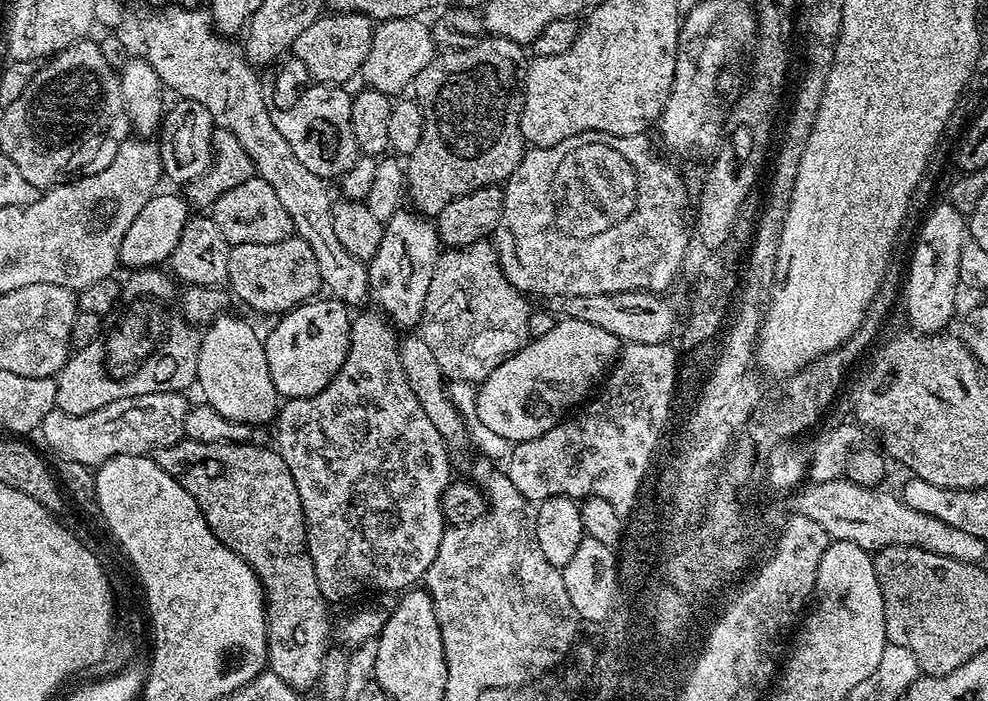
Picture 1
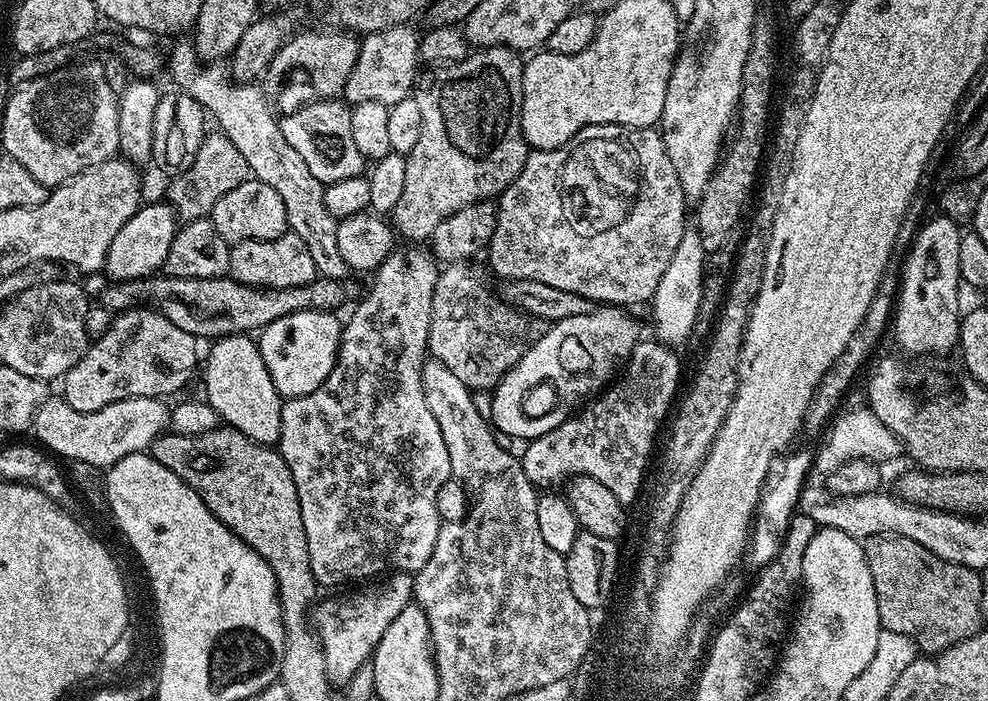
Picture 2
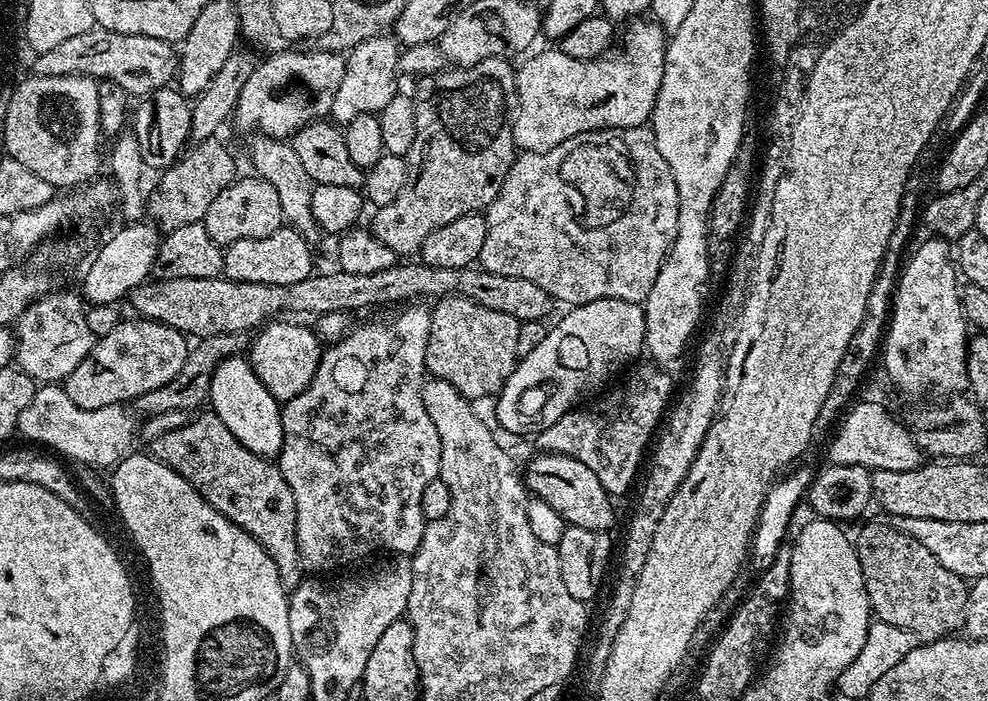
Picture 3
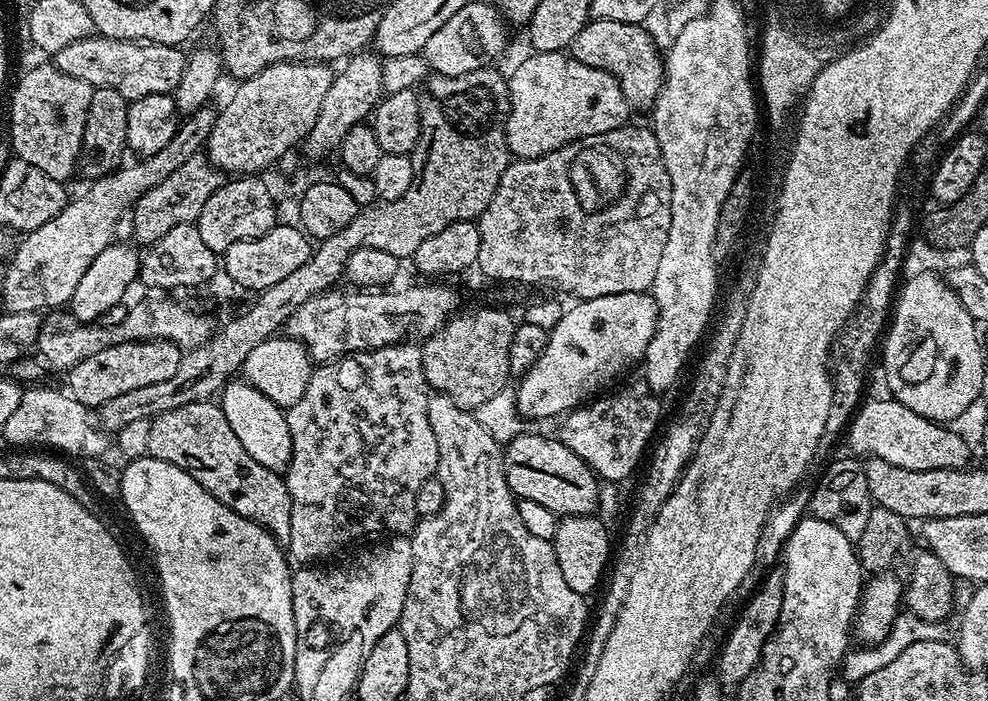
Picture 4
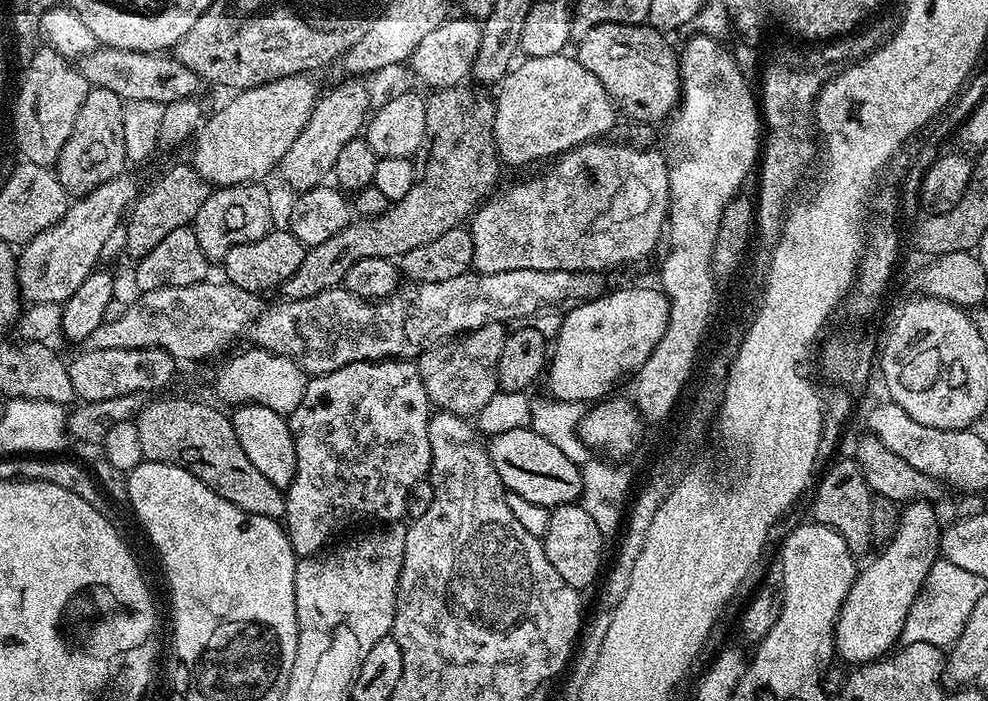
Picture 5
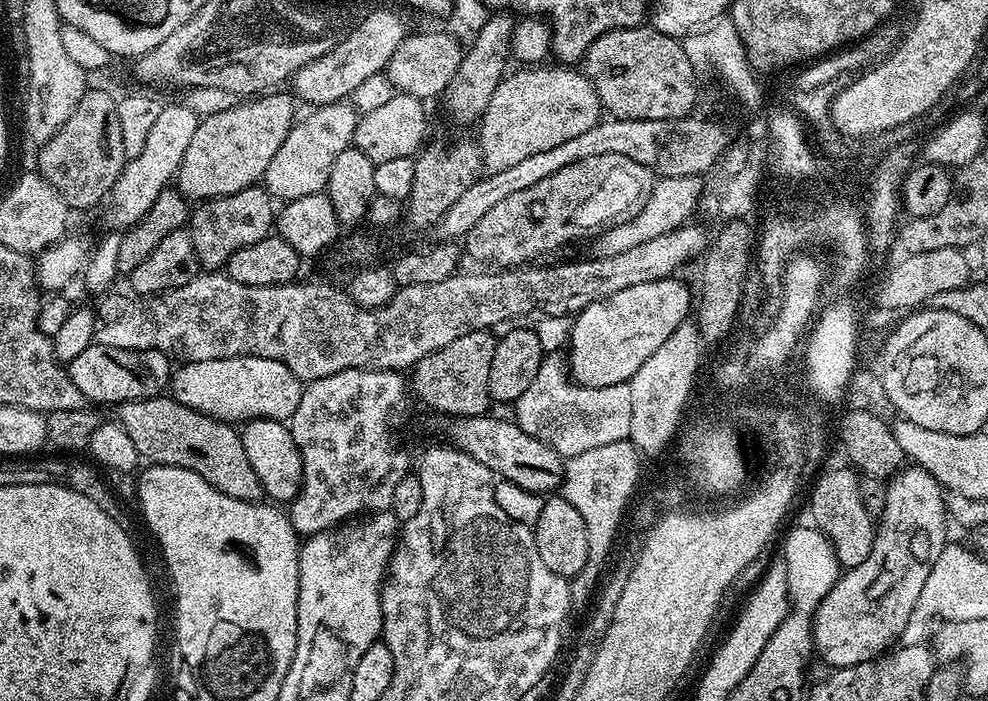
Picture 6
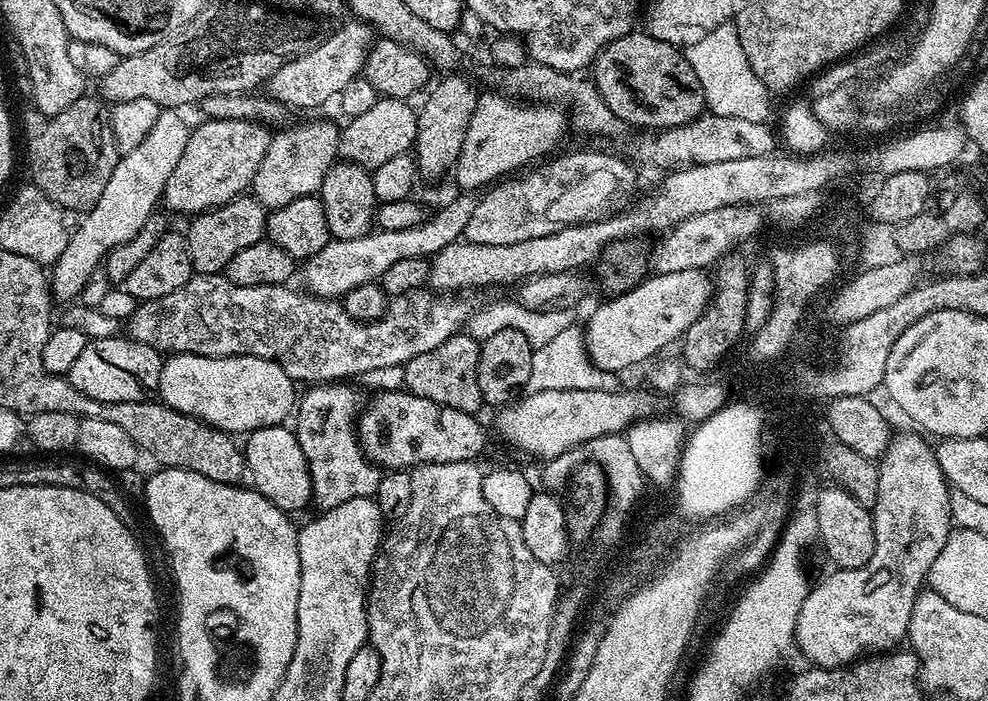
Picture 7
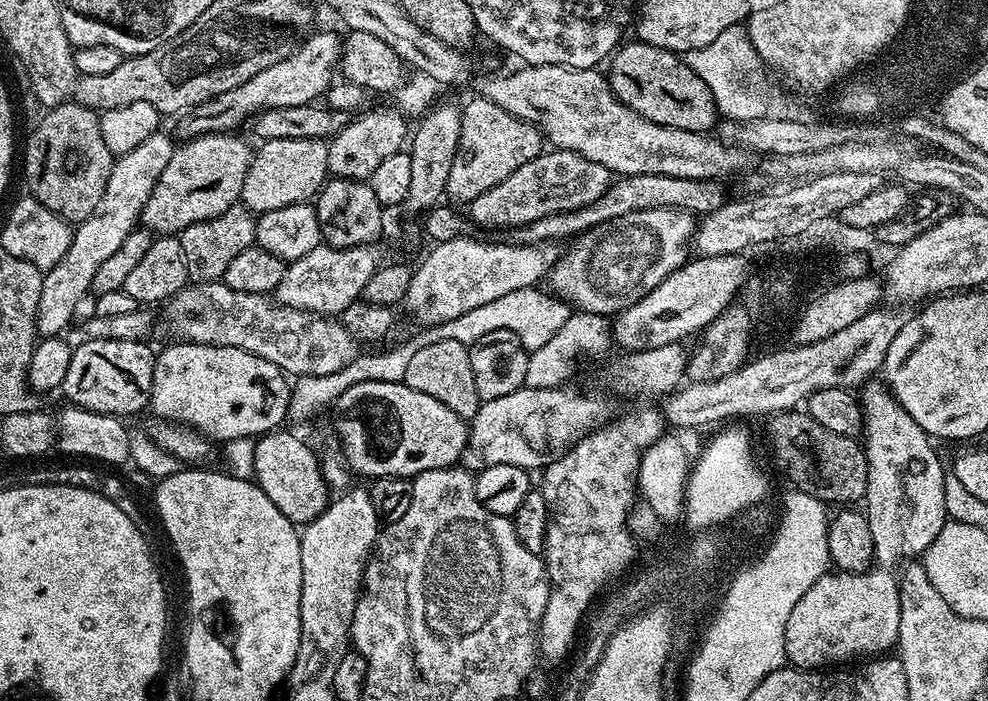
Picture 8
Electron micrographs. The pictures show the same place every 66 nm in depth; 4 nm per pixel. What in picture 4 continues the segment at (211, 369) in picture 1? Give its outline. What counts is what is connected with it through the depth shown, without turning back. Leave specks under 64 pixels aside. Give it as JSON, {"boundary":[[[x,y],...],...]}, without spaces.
{"boundary":[[[236,378],[224,385],[218,396],[220,409],[226,414],[226,422],[230,422],[230,430],[242,442],[244,449],[250,453],[250,458],[266,470],[274,470],[281,474],[287,473],[292,461],[292,443],[290,442],[290,426],[285,409],[278,407],[262,390],[253,384]]]}

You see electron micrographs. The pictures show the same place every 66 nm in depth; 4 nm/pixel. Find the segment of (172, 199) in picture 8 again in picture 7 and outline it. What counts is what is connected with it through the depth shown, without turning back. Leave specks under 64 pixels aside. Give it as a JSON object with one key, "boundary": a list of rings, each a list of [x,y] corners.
{"boundary":[[[204,120],[197,128],[195,125],[186,142],[186,151],[178,158],[178,166],[174,166],[174,174],[170,174],[164,187],[163,207],[169,213],[199,214],[222,206],[235,196],[245,195],[251,189],[254,174],[258,174],[258,166],[262,166],[262,158],[266,158],[272,137],[273,133],[264,125],[249,120]]]}

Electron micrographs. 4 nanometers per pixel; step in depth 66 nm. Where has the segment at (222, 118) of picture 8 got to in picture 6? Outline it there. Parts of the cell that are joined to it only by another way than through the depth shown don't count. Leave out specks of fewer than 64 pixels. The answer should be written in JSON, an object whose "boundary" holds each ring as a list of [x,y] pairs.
{"boundary":[[[376,8],[369,16],[367,13],[344,39],[339,40],[326,54],[322,54],[322,58],[302,66],[302,70],[298,70],[290,81],[290,88],[293,88],[291,91],[297,97],[300,95],[308,106],[339,104],[351,97],[352,91],[365,78],[385,71],[394,50],[398,50],[405,35],[404,20],[398,13],[388,8]]]}

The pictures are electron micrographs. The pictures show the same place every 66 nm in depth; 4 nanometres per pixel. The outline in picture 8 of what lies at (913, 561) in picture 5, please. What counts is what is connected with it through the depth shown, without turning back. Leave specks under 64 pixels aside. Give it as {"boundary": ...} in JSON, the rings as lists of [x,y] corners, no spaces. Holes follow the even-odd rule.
{"boundary":[[[879,379],[867,381],[859,392],[862,447],[868,463],[868,481],[862,504],[868,507],[866,516],[871,521],[879,563],[896,564],[899,560],[923,557],[949,519],[944,493],[946,464],[936,453],[933,437],[906,414]],[[873,566],[864,573],[837,570],[820,576],[790,610],[784,631],[784,655],[789,665],[805,670],[824,670],[829,666],[844,666],[847,660],[876,658],[887,648],[897,647],[899,638],[899,583],[897,573],[888,568]]]}

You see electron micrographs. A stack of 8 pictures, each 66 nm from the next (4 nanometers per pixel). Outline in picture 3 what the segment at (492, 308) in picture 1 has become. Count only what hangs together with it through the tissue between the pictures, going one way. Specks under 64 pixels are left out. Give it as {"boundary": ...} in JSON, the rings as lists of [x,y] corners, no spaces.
{"boundary":[[[442,296],[435,301],[436,308],[431,309],[432,325],[430,338],[426,346],[425,369],[435,379],[450,382],[470,402],[477,402],[483,396],[495,397],[504,389],[518,363],[518,330],[521,321],[510,318],[510,314],[502,314],[502,310],[490,310],[480,306],[465,296]]]}

